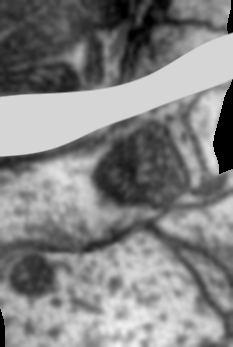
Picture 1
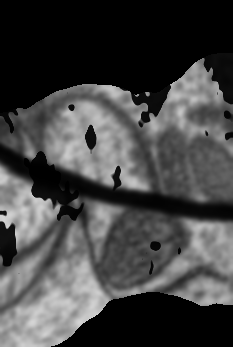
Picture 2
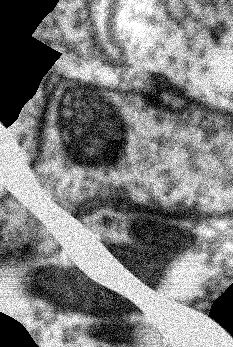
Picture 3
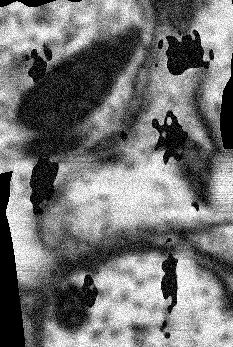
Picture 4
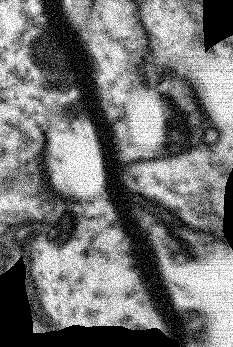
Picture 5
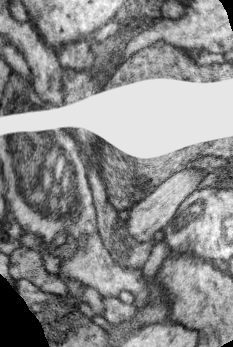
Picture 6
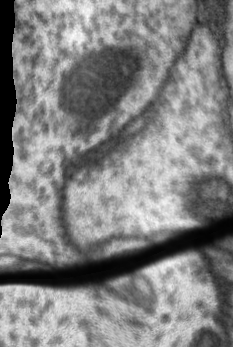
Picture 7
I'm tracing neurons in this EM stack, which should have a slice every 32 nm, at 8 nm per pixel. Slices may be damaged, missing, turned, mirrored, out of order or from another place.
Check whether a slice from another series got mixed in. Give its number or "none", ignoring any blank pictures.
6

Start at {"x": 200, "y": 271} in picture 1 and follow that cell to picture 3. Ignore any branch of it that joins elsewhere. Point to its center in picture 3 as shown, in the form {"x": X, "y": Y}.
{"x": 100, "y": 4}

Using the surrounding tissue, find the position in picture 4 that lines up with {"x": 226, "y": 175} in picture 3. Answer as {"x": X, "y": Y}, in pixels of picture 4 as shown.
{"x": 74, "y": 209}

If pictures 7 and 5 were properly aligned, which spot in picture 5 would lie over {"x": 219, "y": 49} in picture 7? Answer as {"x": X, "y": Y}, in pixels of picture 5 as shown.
{"x": 135, "y": 7}

